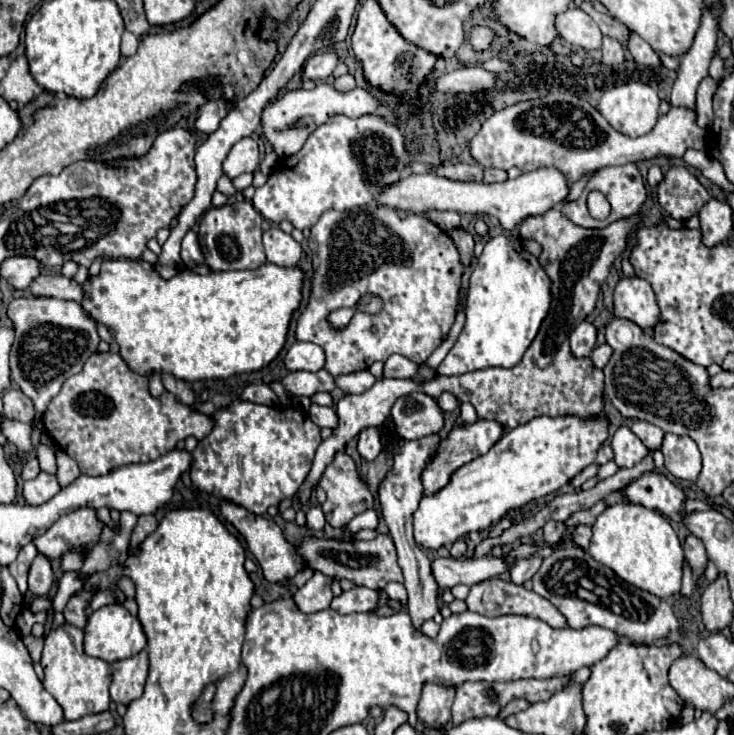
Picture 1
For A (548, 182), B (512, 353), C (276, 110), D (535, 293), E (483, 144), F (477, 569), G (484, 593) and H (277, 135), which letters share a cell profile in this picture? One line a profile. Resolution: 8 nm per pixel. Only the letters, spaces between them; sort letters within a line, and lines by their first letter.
A
B D
C H
E
F
G

